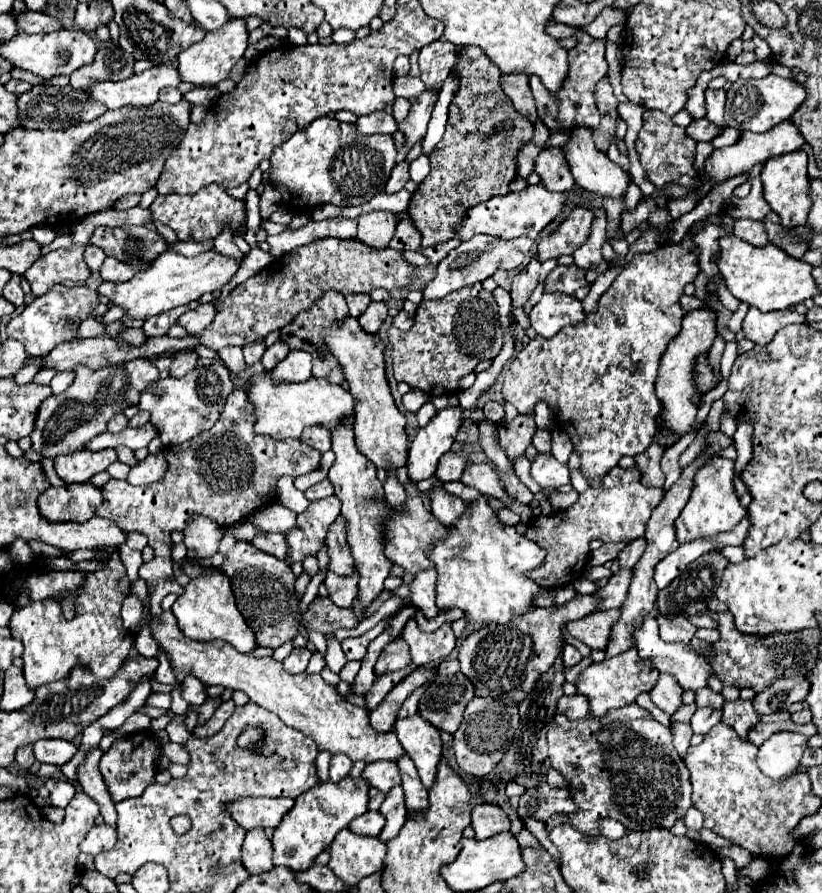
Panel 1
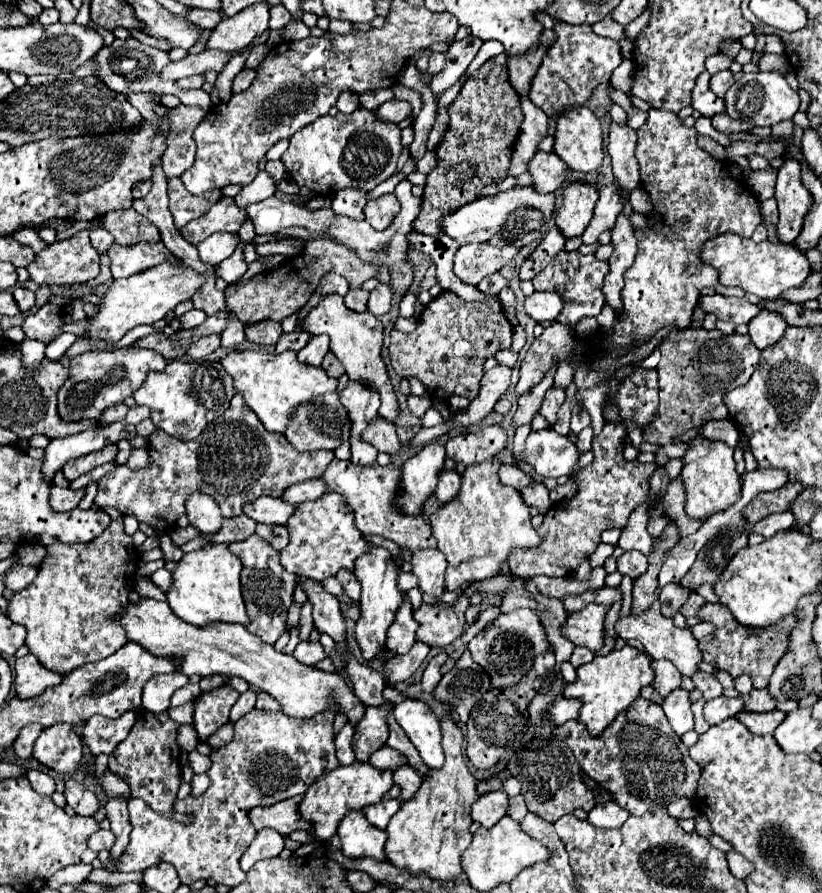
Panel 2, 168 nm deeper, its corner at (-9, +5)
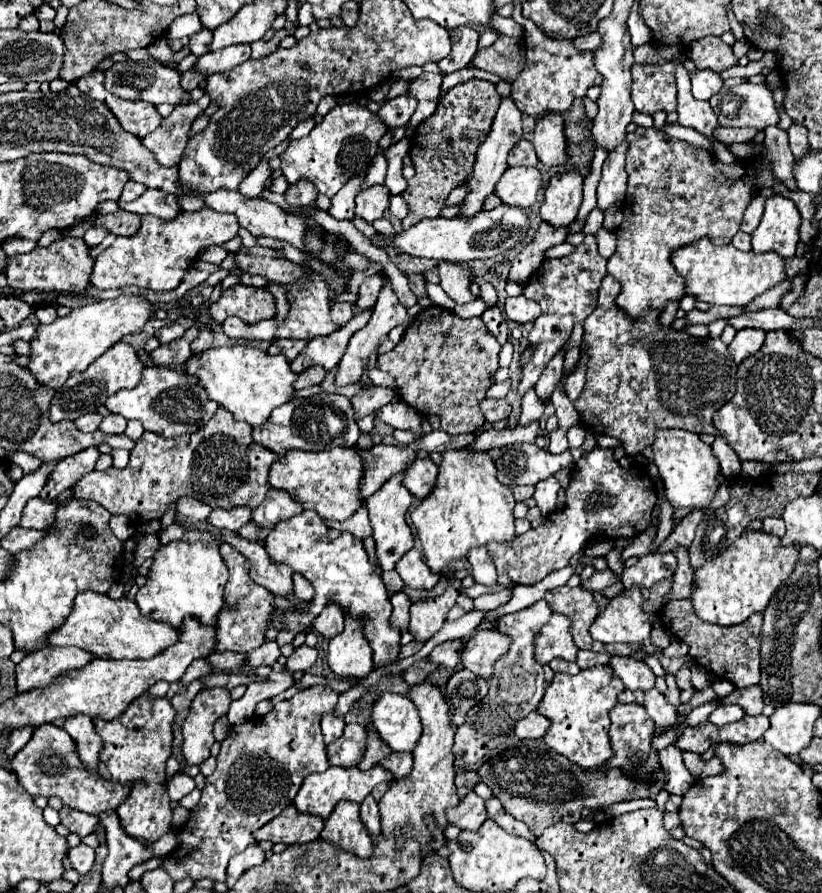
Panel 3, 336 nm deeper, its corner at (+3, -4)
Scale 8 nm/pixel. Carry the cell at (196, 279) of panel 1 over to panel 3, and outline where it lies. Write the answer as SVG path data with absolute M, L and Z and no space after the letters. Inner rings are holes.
M119 295L115 299L93 301L73 309L67 317L59 317L51 325L39 325L37 335L31 339L29 369L51 389L59 389L71 371L83 371L91 361L101 357L109 347L119 343L125 335L133 335L145 327L153 315L153 303L145 295Z

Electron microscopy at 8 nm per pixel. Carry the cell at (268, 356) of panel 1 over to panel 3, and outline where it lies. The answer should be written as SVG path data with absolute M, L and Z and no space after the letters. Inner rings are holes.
M275 339L273 343L271 343L271 347L267 349L267 353L269 355L277 355L277 353L281 353L281 355L285 355L289 361L293 361L301 351L303 351L303 347L307 345L307 341L293 341L293 339Z

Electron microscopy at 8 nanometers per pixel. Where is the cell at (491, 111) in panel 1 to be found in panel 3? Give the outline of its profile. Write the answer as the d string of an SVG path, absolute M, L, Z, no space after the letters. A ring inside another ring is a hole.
M471 79L449 89L447 99L445 95L441 97L433 117L429 117L425 123L417 127L415 135L411 137L411 149L409 149L417 173L413 179L409 179L407 191L403 191L403 197L409 203L409 213L401 221L403 229L413 227L417 221L425 217L439 217L441 211L445 209L449 193L469 179L473 171L475 153L491 131L499 103L501 95L497 93L495 83L483 79Z

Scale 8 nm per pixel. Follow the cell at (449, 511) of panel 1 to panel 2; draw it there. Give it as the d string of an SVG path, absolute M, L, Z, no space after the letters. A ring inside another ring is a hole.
M441 470L439 472L439 484L435 488L435 496L439 500L439 504L445 504L449 500L455 498L455 494L459 492L461 486L461 476L457 474L457 470Z

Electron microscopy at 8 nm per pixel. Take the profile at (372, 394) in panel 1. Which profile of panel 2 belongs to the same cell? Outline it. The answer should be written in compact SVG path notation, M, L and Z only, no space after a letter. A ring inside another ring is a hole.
M329 294L323 296L323 300L305 316L305 320L301 322L301 330L309 332L309 334L327 334L331 338L331 352L341 360L341 364L345 366L345 372L351 380L363 382L373 386L379 394L381 394L381 408L379 414L389 420L395 422L399 416L399 404L393 392L393 386L389 382L385 364L381 360L381 346L383 346L383 324L371 314L371 312L353 312L343 304L343 298L337 294Z

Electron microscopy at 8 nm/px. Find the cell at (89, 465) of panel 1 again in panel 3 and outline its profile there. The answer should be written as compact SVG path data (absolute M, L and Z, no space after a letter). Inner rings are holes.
M85 449L73 457L65 457L63 461L57 463L57 467L53 469L53 473L49 475L49 481L45 483L43 491L39 497L43 499L55 499L61 491L71 489L85 473L95 469L95 463L99 459L99 451L93 449Z

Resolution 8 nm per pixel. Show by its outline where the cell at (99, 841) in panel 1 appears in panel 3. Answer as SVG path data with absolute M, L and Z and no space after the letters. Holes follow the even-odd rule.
M77 845L77 847L71 847L69 849L69 861L73 865L73 869L79 873L79 875L85 875L91 867L93 867L93 861L95 861L95 851L87 845Z

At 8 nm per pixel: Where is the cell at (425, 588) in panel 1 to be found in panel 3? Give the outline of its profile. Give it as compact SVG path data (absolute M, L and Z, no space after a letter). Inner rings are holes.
M411 549L407 551L395 565L397 573L401 575L403 583L413 587L413 589L425 589L425 591L431 591L439 577L435 573L431 573L431 569L425 565L425 559L423 555L417 551L417 549Z

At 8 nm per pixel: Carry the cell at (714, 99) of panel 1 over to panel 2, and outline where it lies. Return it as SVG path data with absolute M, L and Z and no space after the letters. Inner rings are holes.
M723 70L723 72L717 72L717 74L713 74L713 76L711 76L709 88L711 88L719 98L723 98L723 96L725 96L725 92L729 90L729 86L731 86L733 82L735 82L735 78L733 78L731 70Z

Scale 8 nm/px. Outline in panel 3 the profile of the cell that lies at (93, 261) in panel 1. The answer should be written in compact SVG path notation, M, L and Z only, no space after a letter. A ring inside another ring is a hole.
M91 227L91 229L87 229L85 235L83 235L83 239L85 239L85 243L89 243L89 247L99 245L105 237L107 237L107 231L101 229L101 227Z

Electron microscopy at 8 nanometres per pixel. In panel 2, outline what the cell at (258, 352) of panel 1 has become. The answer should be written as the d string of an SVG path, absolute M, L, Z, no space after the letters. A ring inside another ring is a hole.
M261 320L257 324L245 326L247 340L253 344L259 344L259 346L275 346L277 340L281 338L281 334L283 334L281 322L275 322L275 320Z

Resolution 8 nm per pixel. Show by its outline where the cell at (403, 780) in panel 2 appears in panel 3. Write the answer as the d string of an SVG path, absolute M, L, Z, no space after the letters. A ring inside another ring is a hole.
M393 751L385 761L381 761L381 767L391 771L395 781L401 781L401 779L405 779L411 773L413 757L411 757L411 753L395 753Z

